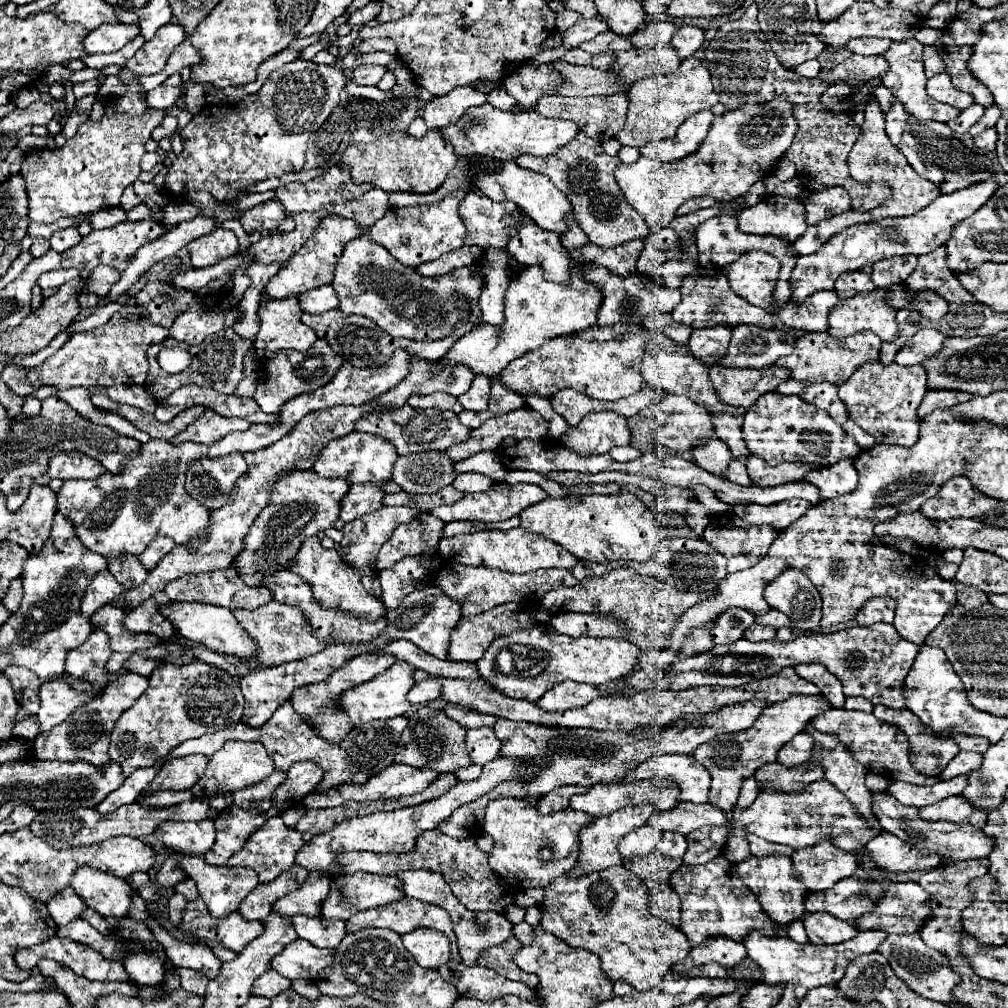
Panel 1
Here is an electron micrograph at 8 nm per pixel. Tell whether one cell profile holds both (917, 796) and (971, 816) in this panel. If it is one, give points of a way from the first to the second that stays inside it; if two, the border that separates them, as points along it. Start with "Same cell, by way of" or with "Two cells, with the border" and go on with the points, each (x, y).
Two cells, with the border (920, 808), (928, 807), (929, 805), (934, 805), (935, 803), (938, 803), (939, 801), (942, 801), (943, 799), (949, 797), (962, 795)

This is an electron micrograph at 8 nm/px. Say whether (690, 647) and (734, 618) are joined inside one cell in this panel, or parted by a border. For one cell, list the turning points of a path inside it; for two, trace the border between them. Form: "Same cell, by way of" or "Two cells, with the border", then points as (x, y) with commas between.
Two cells, with the border (716, 618), (714, 627), (710, 630), (713, 641), (716, 643), (716, 645)

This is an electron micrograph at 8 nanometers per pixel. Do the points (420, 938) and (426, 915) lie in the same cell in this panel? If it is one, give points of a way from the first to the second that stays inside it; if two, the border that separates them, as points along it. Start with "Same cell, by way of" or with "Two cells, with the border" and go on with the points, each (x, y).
Two cells, with the border (402, 936), (405, 933), (410, 933), (420, 928), (431, 928), (441, 931), (441, 933), (444, 933), (449, 938), (450, 962)

